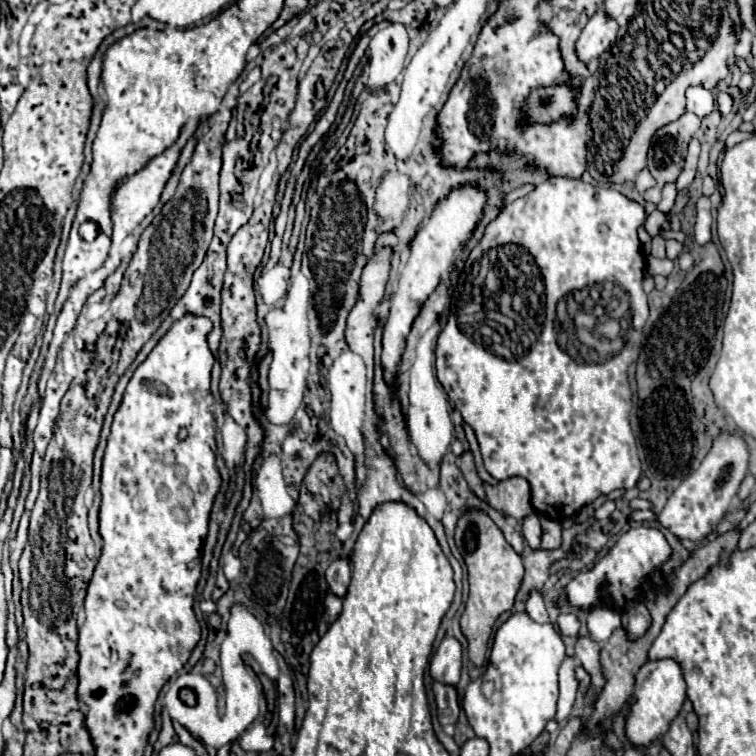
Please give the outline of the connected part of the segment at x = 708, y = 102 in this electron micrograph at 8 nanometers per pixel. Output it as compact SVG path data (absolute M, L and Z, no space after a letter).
M689 86L685 92L685 98L687 98L687 110L697 114L699 118L705 118L707 114L711 114L715 110L715 98L713 98L711 90Z

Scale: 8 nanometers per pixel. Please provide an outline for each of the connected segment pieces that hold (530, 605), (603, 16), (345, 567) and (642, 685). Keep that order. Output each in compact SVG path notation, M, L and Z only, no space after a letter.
M531 590L529 592L529 598L525 602L525 610L527 614L531 614L531 618L535 618L537 622L547 622L549 616L547 616L547 610L545 610L545 604L543 604L543 596L539 590Z
M597 10L589 18L587 26L583 28L583 32L579 36L579 42L577 42L579 58L589 64L593 58L601 56L615 40L617 30L619 30L617 20L611 18L605 10Z
M343 558L335 560L335 562L333 562L333 564L327 568L325 576L327 576L327 584L329 584L329 590L331 590L335 596L343 598L343 596L347 594L347 588L349 588L349 580L351 580L349 562L347 562L347 560L343 560Z
M657 660L647 662L635 676L635 700L625 718L625 736L631 746L641 748L649 746L655 740L661 740L669 730L671 722L679 716L685 702L685 682L675 660Z

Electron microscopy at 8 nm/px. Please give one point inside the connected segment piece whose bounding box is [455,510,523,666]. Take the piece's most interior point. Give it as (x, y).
(495, 570)

